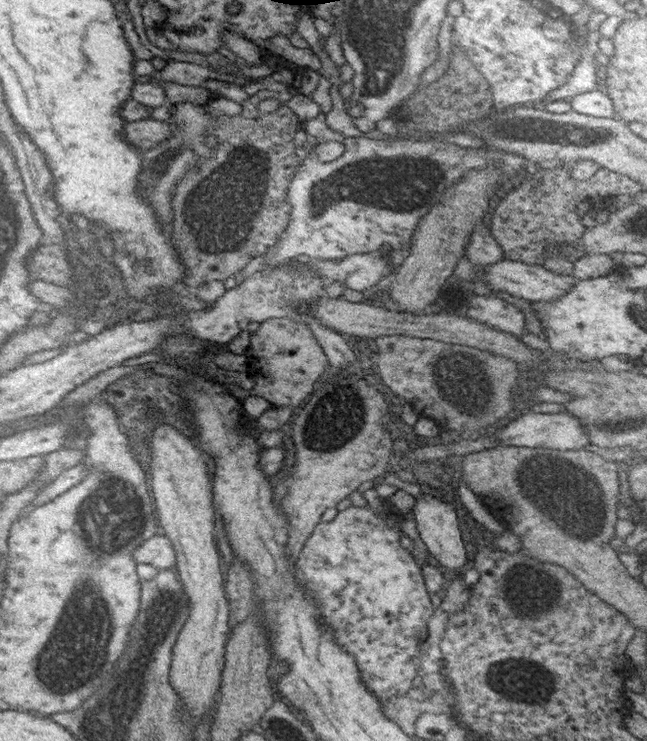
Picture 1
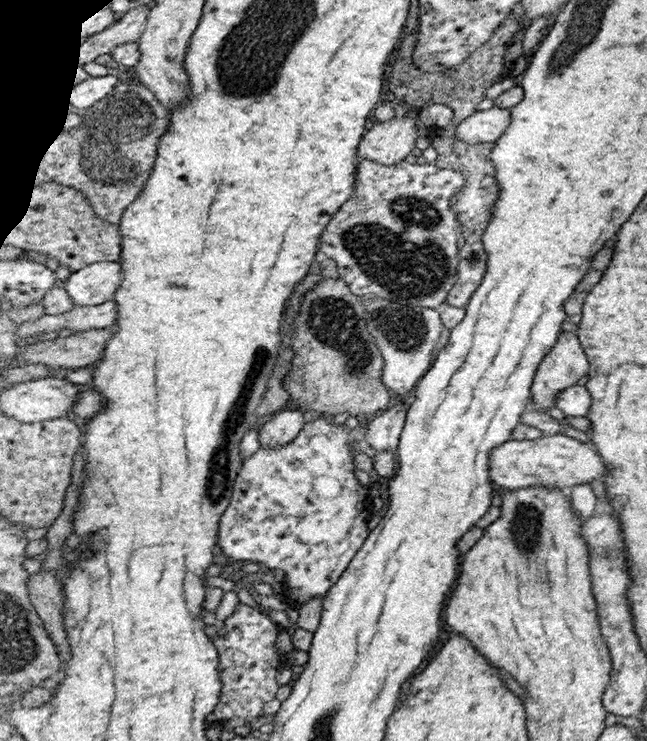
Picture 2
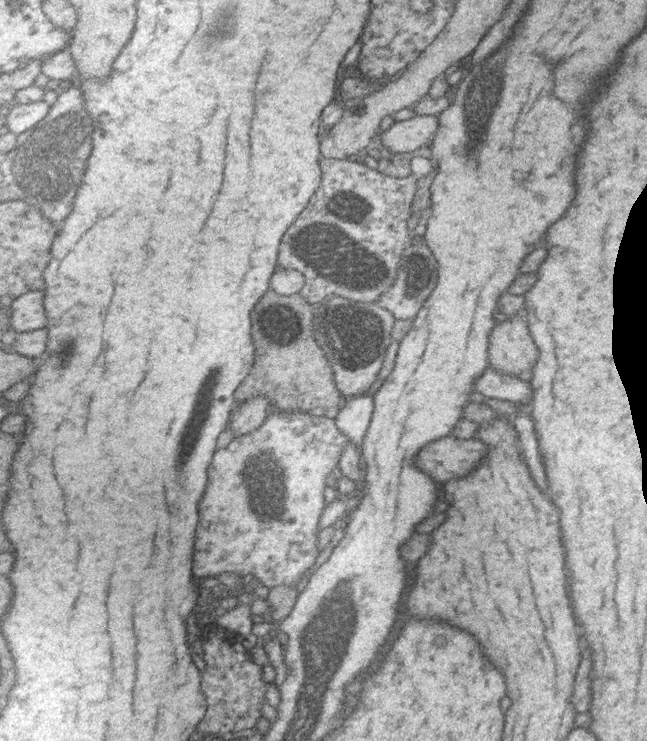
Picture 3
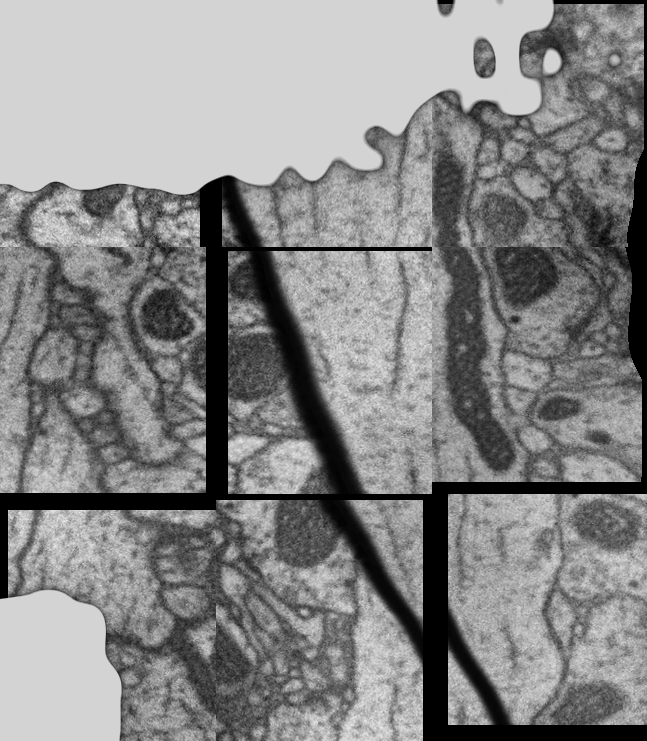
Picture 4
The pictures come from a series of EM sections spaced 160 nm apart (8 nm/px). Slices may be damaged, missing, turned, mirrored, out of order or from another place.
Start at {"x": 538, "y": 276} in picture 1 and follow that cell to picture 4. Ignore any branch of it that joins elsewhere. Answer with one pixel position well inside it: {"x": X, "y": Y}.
{"x": 520, "y": 371}

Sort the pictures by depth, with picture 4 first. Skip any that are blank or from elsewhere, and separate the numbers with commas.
4, 3, 2, 1

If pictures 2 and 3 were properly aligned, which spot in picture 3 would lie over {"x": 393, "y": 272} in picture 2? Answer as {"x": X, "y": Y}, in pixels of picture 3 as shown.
{"x": 343, "y": 277}

